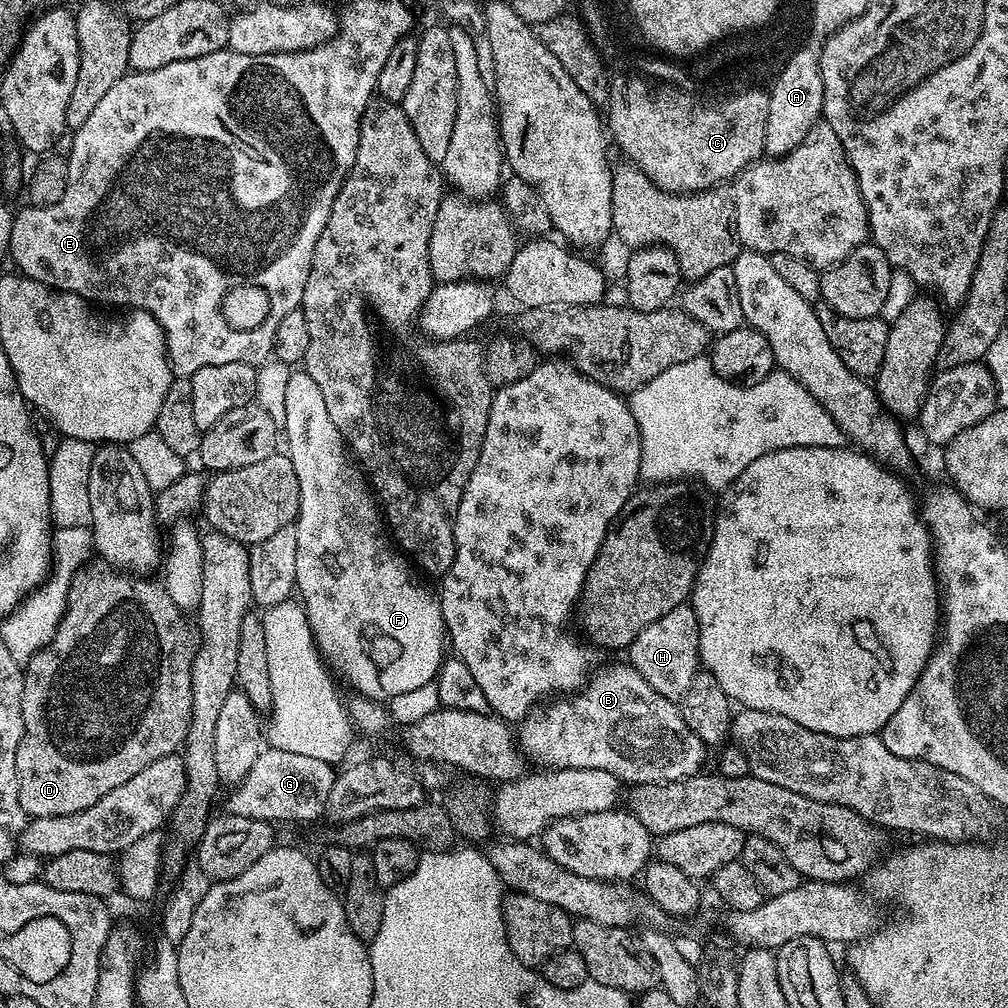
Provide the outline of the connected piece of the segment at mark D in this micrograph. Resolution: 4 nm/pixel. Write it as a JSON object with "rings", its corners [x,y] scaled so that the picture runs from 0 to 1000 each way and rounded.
{"rings":[[[98,558],[92,563],[83,562],[72,570],[71,580],[67,583],[67,596],[63,598],[63,612],[56,620],[56,625],[44,642],[37,645],[23,660],[24,680],[22,681],[22,716],[24,727],[18,736],[16,767],[18,768],[18,792],[25,811],[61,810],[77,808],[85,800],[93,800],[97,792],[105,792],[109,784],[121,780],[162,750],[172,749],[182,739],[185,724],[190,711],[190,655],[194,652],[196,627],[185,613],[184,608],[169,595],[162,578],[155,579],[143,569],[132,569],[116,565],[106,559]]]}

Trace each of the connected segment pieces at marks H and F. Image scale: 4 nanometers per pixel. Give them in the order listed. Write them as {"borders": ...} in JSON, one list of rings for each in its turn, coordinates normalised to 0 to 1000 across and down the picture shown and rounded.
{"borders":[[[[686,598],[675,599],[665,609],[657,609],[653,617],[645,617],[633,633],[623,640],[622,654],[626,661],[644,678],[645,681],[670,696],[675,695],[685,685],[685,677],[688,677],[690,668],[695,662],[694,630],[692,629],[692,613],[688,609]]],[[[291,367],[288,371],[288,379],[284,379],[284,415],[280,422],[280,433],[281,436],[282,433],[286,436],[284,449],[288,454],[288,458],[291,459],[292,467],[296,474],[296,486],[298,487],[296,508],[292,517],[292,533],[295,546],[293,586],[302,600],[302,607],[306,611],[306,616],[310,622],[310,630],[313,632],[313,638],[318,648],[323,652],[324,658],[330,664],[333,662],[345,674],[345,679],[350,683],[348,685],[350,688],[378,696],[385,696],[388,690],[400,692],[407,685],[411,685],[423,678],[421,667],[426,667],[426,669],[436,667],[437,660],[441,654],[442,628],[440,626],[440,614],[438,613],[437,596],[430,588],[428,591],[409,572],[409,567],[405,564],[406,557],[398,551],[394,541],[390,539],[386,529],[383,527],[378,505],[371,495],[371,489],[364,475],[359,471],[358,465],[351,459],[350,453],[347,451],[347,445],[339,435],[335,423],[331,423],[331,418],[327,415],[327,407],[323,407],[323,398],[319,396],[319,387],[315,387],[315,382],[312,379],[312,375],[308,375],[308,371],[304,368]]]]}

